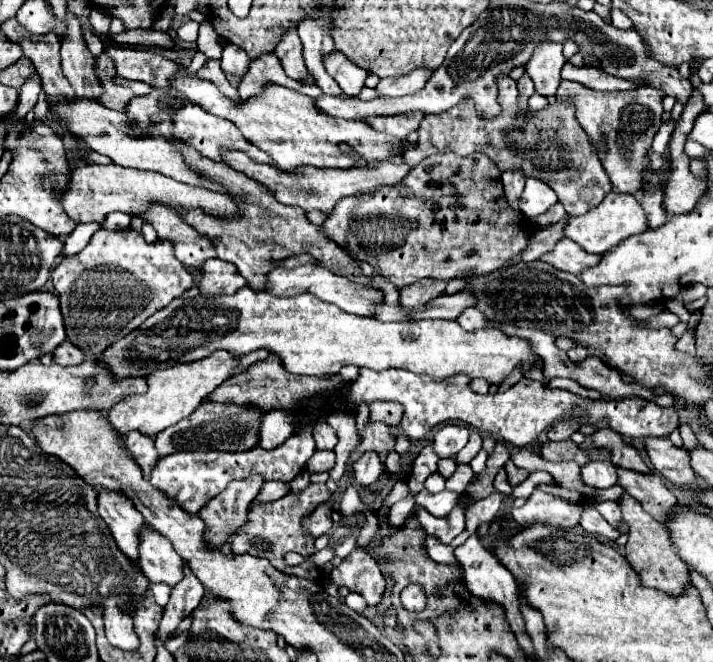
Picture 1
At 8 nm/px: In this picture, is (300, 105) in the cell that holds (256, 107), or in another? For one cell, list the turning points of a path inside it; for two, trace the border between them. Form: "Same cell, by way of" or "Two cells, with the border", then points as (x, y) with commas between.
Same cell, by way of (297, 101)

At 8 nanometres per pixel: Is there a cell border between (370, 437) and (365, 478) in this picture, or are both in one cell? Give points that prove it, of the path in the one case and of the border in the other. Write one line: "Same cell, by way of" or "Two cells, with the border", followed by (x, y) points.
Two cells, with the border (352, 464), (357, 462), (357, 460), (359, 460), (361, 456), (364, 456), (365, 452), (368, 451), (377, 451), (383, 464)

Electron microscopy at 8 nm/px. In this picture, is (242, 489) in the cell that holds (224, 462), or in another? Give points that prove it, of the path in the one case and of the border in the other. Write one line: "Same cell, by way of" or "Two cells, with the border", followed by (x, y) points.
Two cells, with the border (198, 515), (233, 480), (244, 480), (249, 476), (261, 475), (266, 482)

